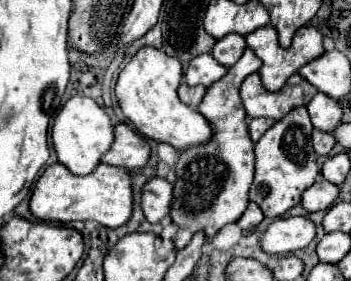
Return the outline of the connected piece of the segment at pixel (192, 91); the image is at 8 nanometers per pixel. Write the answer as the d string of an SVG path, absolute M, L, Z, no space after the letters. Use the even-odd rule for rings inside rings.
M181 84L179 86L179 98L193 110L197 110L197 106L201 104L201 98L205 96L205 88L203 86L187 86L187 84Z

